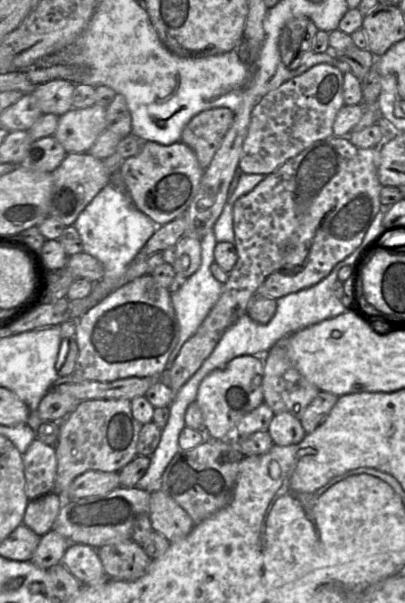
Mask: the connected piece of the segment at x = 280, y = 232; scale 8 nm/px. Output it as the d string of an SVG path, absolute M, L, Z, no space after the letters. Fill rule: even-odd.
M331 136L326 139L317 141L311 146L303 150L297 156L287 160L283 165L276 169L273 173L265 176L265 178L249 193L240 197L233 206L233 228L235 235L235 246L238 254L238 260L234 268L228 273L229 277L223 284L222 294L207 317L204 319L196 333L183 345L173 365L167 368L163 375L163 383L171 389L173 400L182 388L182 386L192 377L199 369L202 363L213 352L224 332L233 325L242 315L247 313L248 305L254 296L271 297L278 299L290 293L295 293L302 289L309 288L330 274L335 265L349 256L362 242L371 222L381 209L380 191L382 185L378 178L378 167L380 164L380 149L373 147L369 149L361 149L354 146L348 137Z

